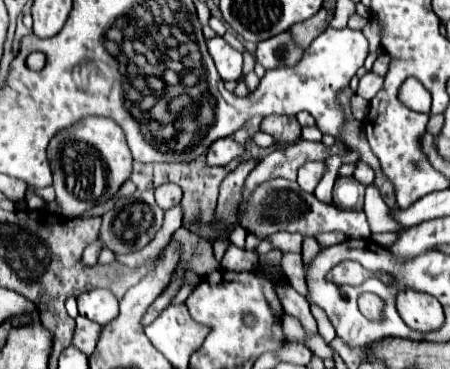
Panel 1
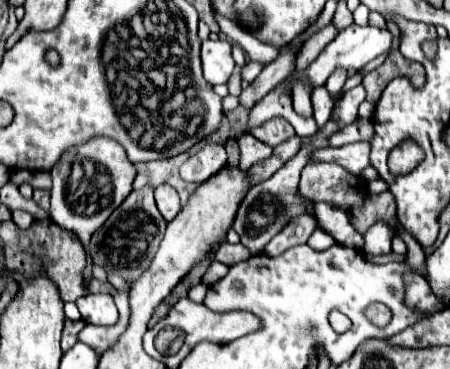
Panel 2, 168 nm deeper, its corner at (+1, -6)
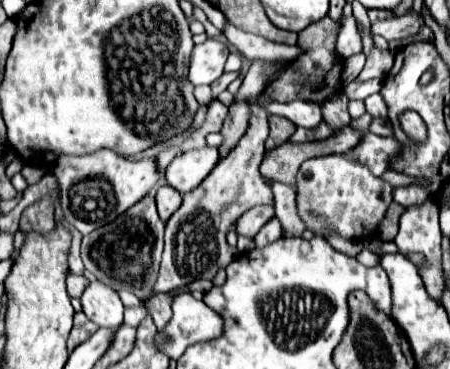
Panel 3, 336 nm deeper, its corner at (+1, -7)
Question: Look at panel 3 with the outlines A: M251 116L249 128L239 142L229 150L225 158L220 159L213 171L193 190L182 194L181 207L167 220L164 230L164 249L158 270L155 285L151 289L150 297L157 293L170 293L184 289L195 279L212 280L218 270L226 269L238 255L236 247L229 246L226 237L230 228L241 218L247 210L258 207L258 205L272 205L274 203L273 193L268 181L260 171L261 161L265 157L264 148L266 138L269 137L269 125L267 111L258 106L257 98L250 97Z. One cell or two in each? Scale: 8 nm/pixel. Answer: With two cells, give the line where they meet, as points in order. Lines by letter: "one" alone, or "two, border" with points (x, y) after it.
A: one

